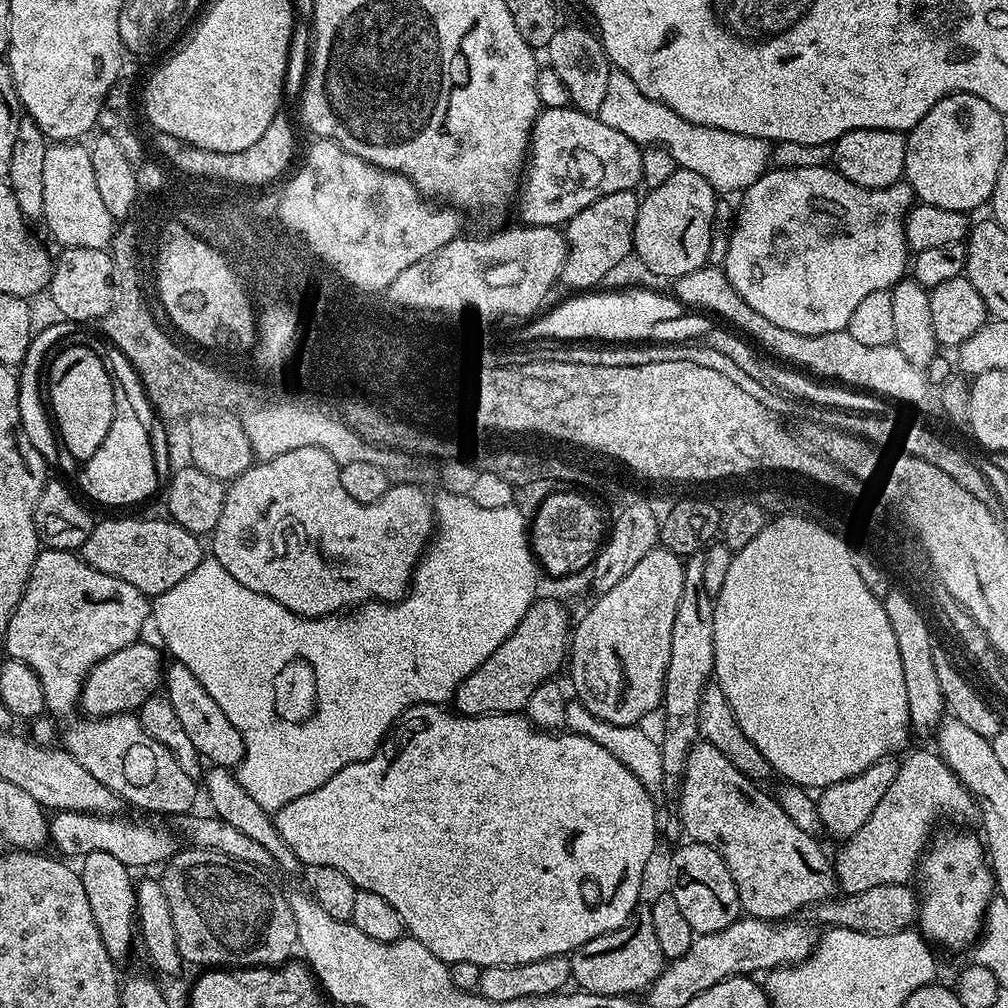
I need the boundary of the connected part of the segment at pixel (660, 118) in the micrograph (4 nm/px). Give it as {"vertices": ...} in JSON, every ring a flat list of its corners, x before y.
{"vertices":[[613,68,606,82,606,98,602,98,598,115,602,122,606,122,606,126,614,126,614,130,626,134,626,138,635,144,664,148,672,155,677,166,694,170,694,174,702,174,702,178,706,178,706,182,710,182,718,194,743,193,770,168,769,141,734,134,730,130,686,126,685,120,674,114,670,106,646,98,642,90,634,86,634,78,630,78,630,74,620,68]]}

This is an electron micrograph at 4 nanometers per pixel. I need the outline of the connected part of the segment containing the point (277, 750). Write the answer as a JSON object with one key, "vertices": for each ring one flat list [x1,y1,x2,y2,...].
{"vertices":[[451,494,441,495,439,504,438,500,438,540,440,536,440,544,435,544,424,554,418,565,418,571,414,576,414,587,409,591,408,595,399,602,369,602,363,606,357,607,351,614,333,614,331,616,322,616,313,618,310,616,299,616,297,612,290,611,286,606,282,606,270,598,266,594,258,594,254,590,250,590,246,586,242,586,240,580,236,580,230,573,223,568,222,565,214,558,205,558,200,561,198,566,194,566,194,571,186,574,186,578,182,578,182,582,178,582,178,586,170,586,170,590,166,590,166,594,155,597,154,603,150,608,150,616,154,621,156,620,156,628,160,631,160,636,164,639,163,647,169,648,172,651,172,660,184,664,189,670,190,674,194,674,194,678,198,678,198,682,202,682,202,686,206,686,206,690,210,694,210,698,214,698,214,702,218,702,218,706,222,706,222,710,226,710,226,716,230,718,230,722,234,722,234,726,242,734,244,739,244,759,240,761,238,767,235,769,234,775,238,783,245,788,246,793,258,802,260,807,264,808,269,814,276,814,276,811,287,809,290,802,294,802,298,798,302,798,306,794,310,794,314,790,318,790,330,778,334,778,334,774,338,774,338,770,342,770,346,766,350,766,359,760,365,760,374,755,378,751,382,741,387,737,391,727,396,723,396,719,404,713,407,708,415,704,439,704,443,705,445,702,451,701,456,694,456,688,463,680,470,674,474,674,474,670,478,670,478,666,482,666,482,662,486,662,486,658,490,658,490,654,494,654,494,650,498,650,498,646,502,646,502,642,506,642,509,634,518,626,518,622,522,622,522,618,526,614,526,610,532,604,533,600,537,599,538,592,536,592,536,572,538,573,538,564,534,559,534,553,530,547,530,532,526,527,526,516,520,512,515,503,507,504,506,506,498,506,494,510,486,510,486,506,478,506,478,502,472,500,471,495,467,496,453,496]]}

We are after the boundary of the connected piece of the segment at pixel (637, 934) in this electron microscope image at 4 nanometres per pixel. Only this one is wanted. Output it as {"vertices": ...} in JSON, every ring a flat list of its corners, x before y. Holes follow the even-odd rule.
{"vertices":[[651,903,637,904,632,919,618,930,602,934,571,953,572,980,581,992,599,996,627,996,643,993,666,967,659,949,657,935,651,922],[640,992,640,993,636,993]]}

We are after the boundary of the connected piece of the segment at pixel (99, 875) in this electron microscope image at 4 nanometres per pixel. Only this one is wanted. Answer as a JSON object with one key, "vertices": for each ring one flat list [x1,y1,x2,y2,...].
{"vertices":[[91,852,79,861,78,871,82,878,82,886,86,886,86,898,90,901,90,914,94,914,94,922,98,926,98,934,102,934,102,942,112,955,113,961,120,959,132,948,132,939,138,936,138,919,136,912,136,884,132,880,133,873,118,858,111,854]]}

